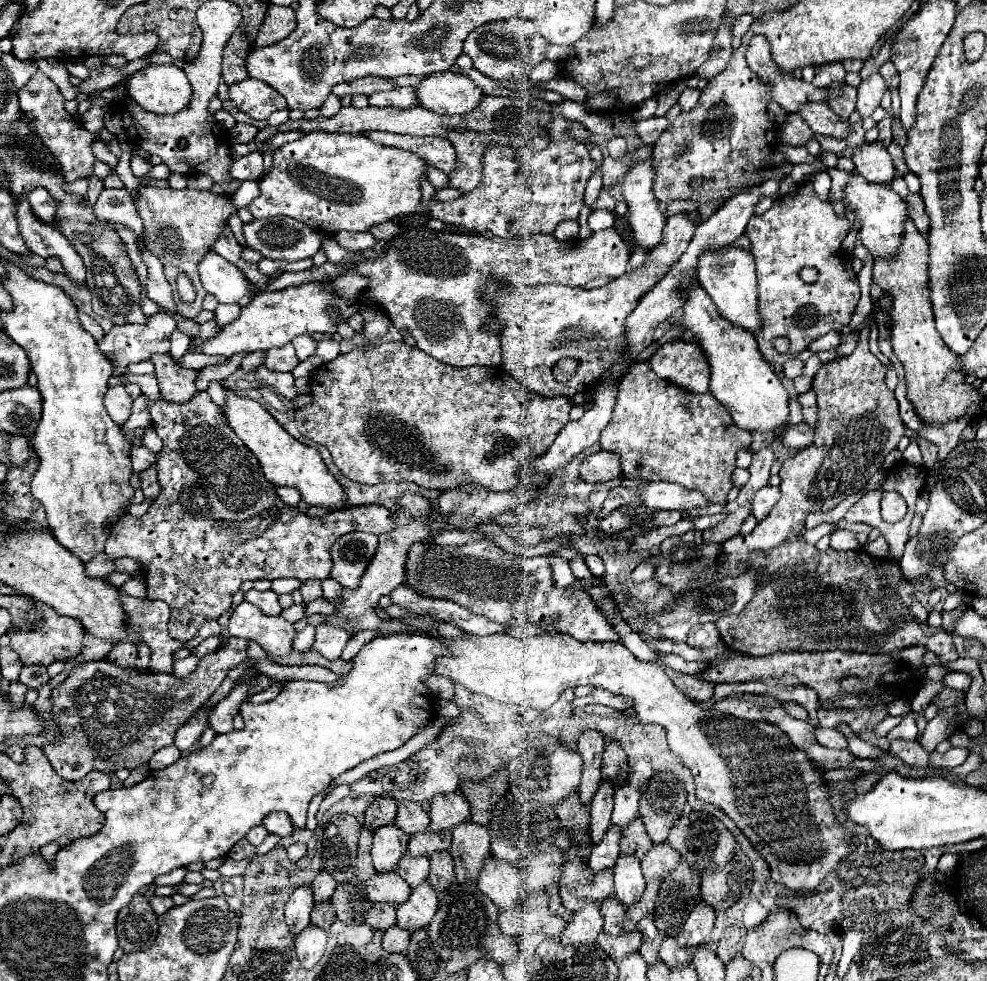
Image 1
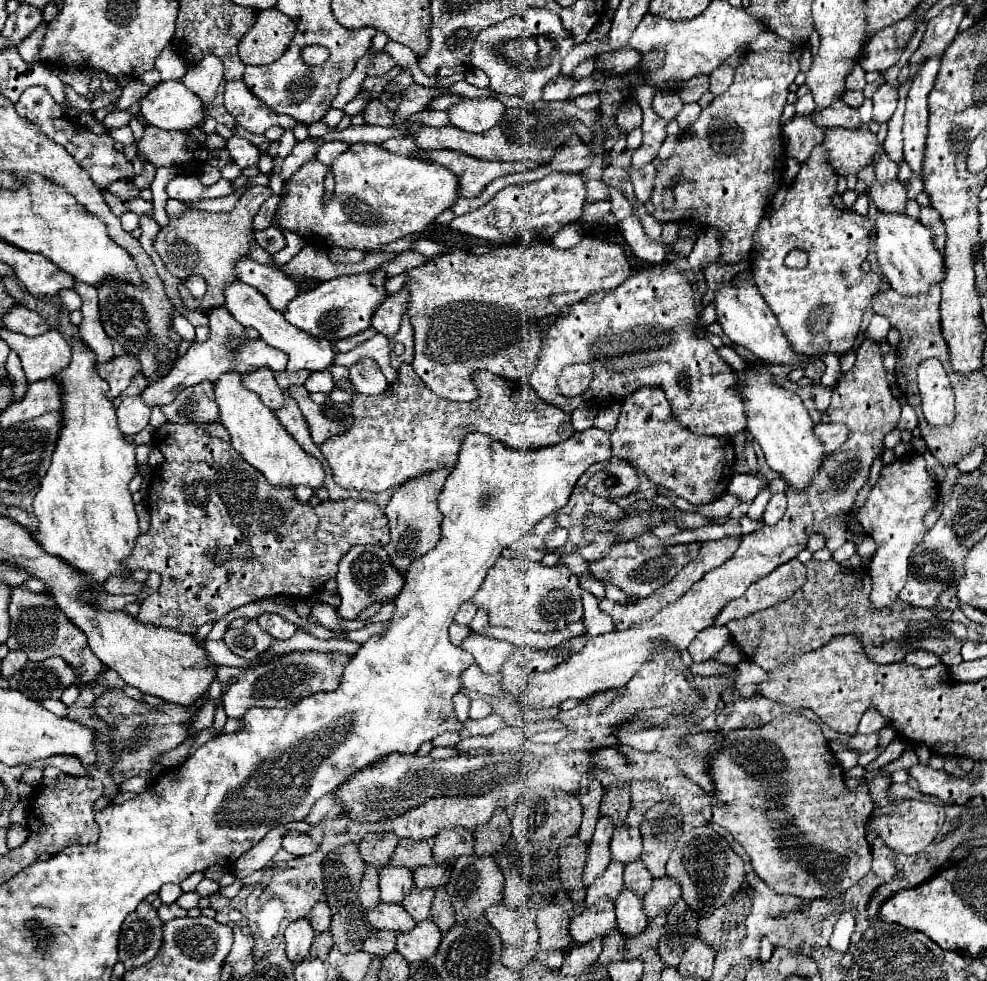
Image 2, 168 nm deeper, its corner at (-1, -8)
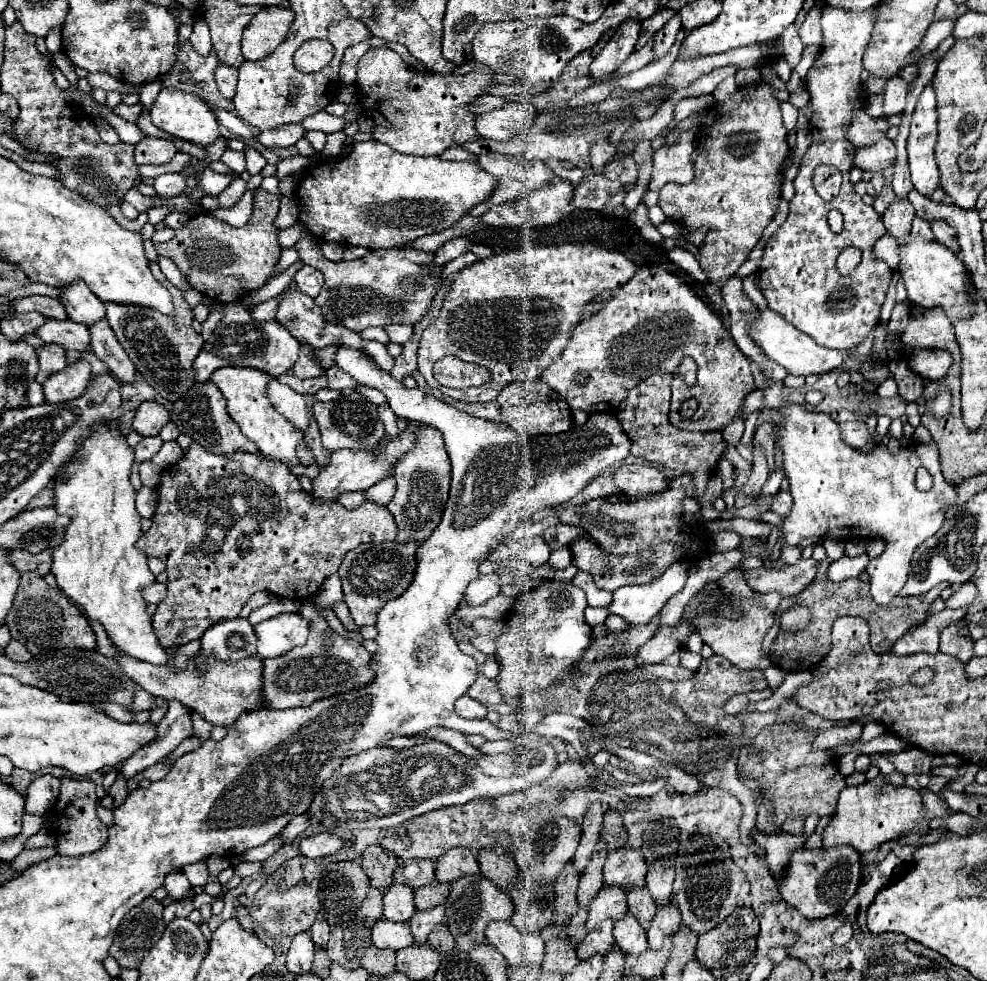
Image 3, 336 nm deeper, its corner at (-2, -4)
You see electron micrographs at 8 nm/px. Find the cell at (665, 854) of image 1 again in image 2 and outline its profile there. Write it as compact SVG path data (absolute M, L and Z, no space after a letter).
M670 877L654 879L652 889L642 899L648 921L658 917L662 911L670 911L678 899L680 899L680 885L676 885L676 881L672 881Z

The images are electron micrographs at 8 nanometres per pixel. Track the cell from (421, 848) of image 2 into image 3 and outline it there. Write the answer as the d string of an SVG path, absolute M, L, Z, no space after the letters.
M403 861L403 865L395 869L393 881L405 883L411 889L417 889L421 885L433 883L435 881L433 873L435 873L433 861Z

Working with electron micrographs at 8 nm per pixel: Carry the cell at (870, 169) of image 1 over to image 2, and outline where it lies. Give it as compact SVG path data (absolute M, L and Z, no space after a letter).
M892 179L886 183L876 181L870 187L868 195L878 211L884 211L884 213L904 213L906 211L908 195L898 179Z

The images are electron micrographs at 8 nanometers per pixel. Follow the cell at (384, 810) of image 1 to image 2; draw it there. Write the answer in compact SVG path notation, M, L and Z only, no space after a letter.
M370 833L360 841L358 849L366 865L384 867L390 863L396 845L398 845L398 837L392 837L392 833L376 833L376 835Z

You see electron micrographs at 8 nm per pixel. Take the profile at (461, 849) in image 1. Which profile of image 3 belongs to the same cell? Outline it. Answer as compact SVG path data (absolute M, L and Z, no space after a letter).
M481 875L479 877L459 877L457 881L453 881L451 893L445 905L447 905L445 915L447 915L451 935L455 937L455 943L461 951L469 951L475 945L485 941L485 927L489 921L507 921L511 919L515 911L511 897L505 891L493 887L487 881L487 877L481 877Z

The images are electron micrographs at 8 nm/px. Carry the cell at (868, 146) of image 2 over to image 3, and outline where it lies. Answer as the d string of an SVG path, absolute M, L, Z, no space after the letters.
M883 137L881 141L853 149L853 165L861 171L887 171L895 161L893 141Z

